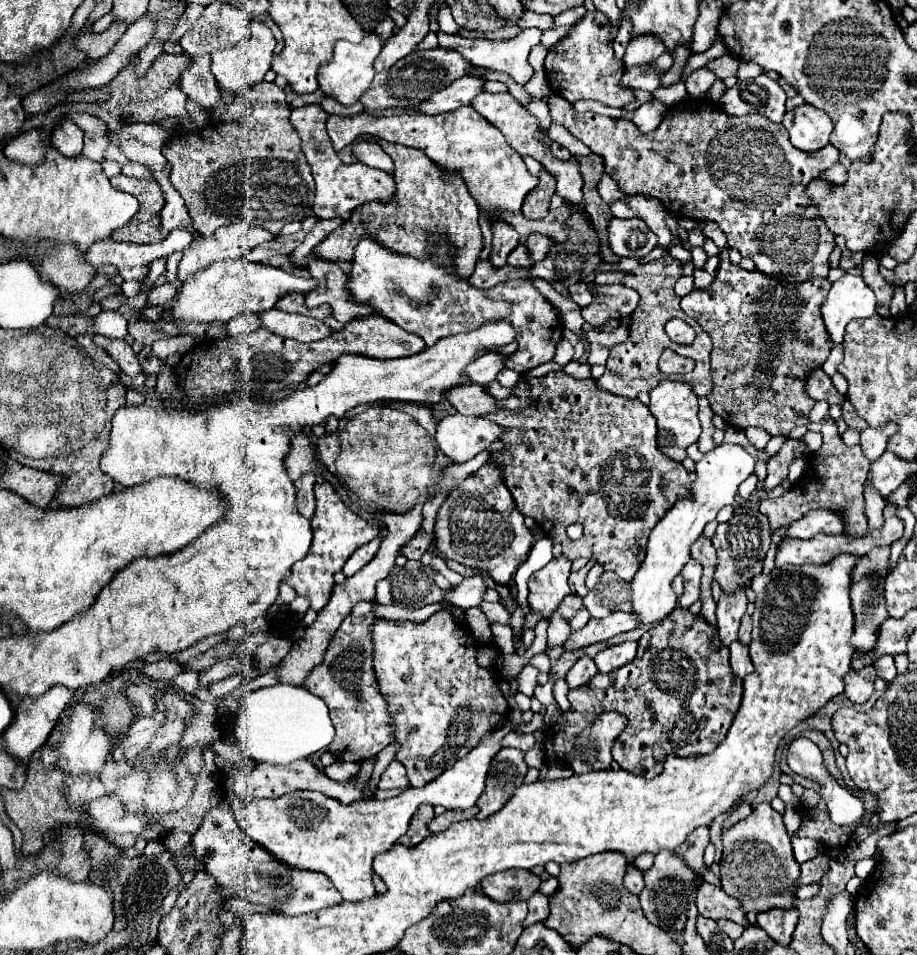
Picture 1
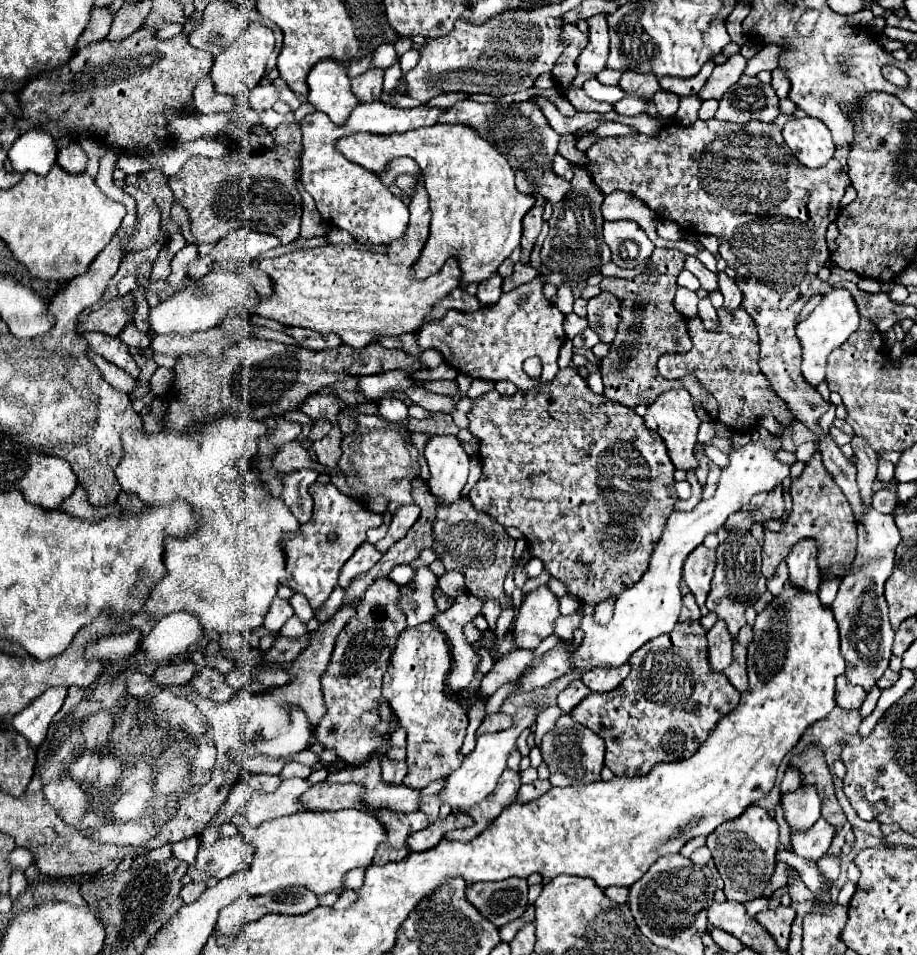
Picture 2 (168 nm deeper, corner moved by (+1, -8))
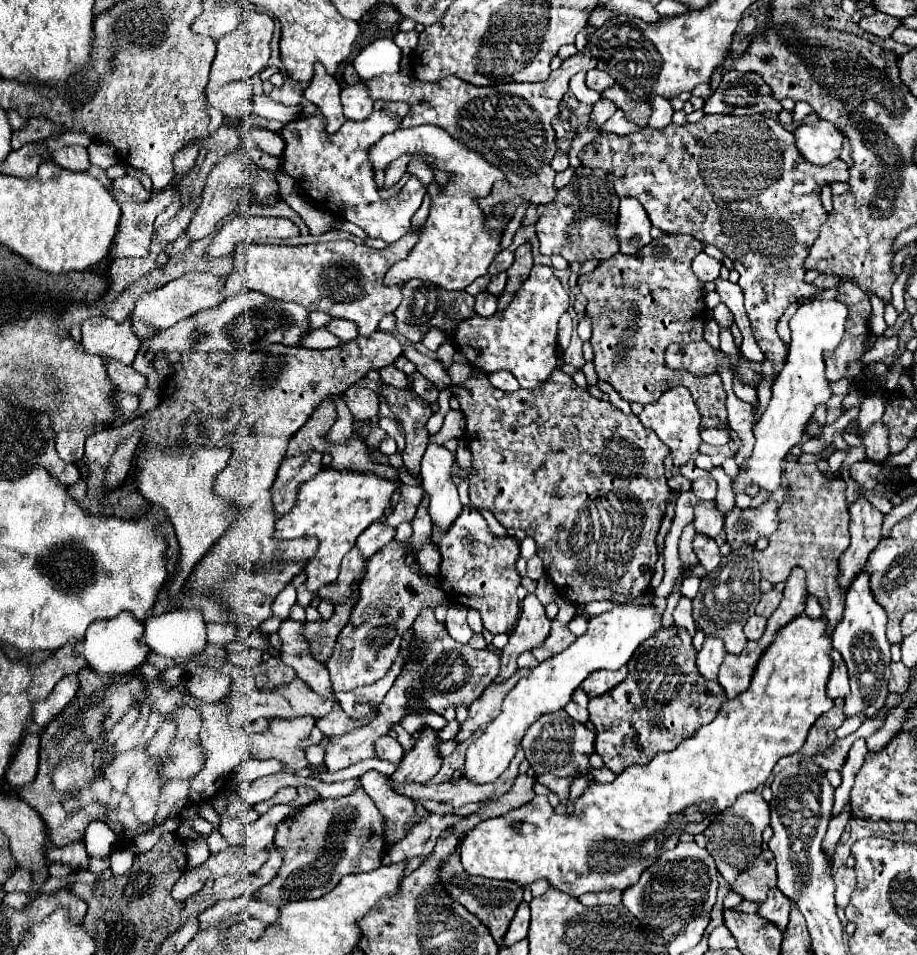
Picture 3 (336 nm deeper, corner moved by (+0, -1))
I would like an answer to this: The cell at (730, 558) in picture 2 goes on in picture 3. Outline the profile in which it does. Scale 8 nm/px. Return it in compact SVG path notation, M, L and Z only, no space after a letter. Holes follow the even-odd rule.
M744 547L730 551L730 555L722 557L722 563L714 571L714 577L706 577L700 585L700 593L692 599L692 613L696 621L696 629L702 629L706 637L720 637L724 641L726 653L742 653L746 645L746 637L742 627L746 625L748 617L754 615L754 609L760 599L760 571L758 563L752 557L754 547Z

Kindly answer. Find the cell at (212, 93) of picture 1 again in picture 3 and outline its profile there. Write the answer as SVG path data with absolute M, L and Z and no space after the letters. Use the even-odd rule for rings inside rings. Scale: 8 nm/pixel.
M232 81L208 93L206 99L228 119L244 119L252 113L252 81Z

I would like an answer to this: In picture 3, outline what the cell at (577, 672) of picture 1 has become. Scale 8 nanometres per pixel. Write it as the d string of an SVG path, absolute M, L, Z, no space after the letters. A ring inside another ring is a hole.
M576 689L576 693L572 695L572 701L566 705L566 713L582 725L588 723L588 697L582 689Z

